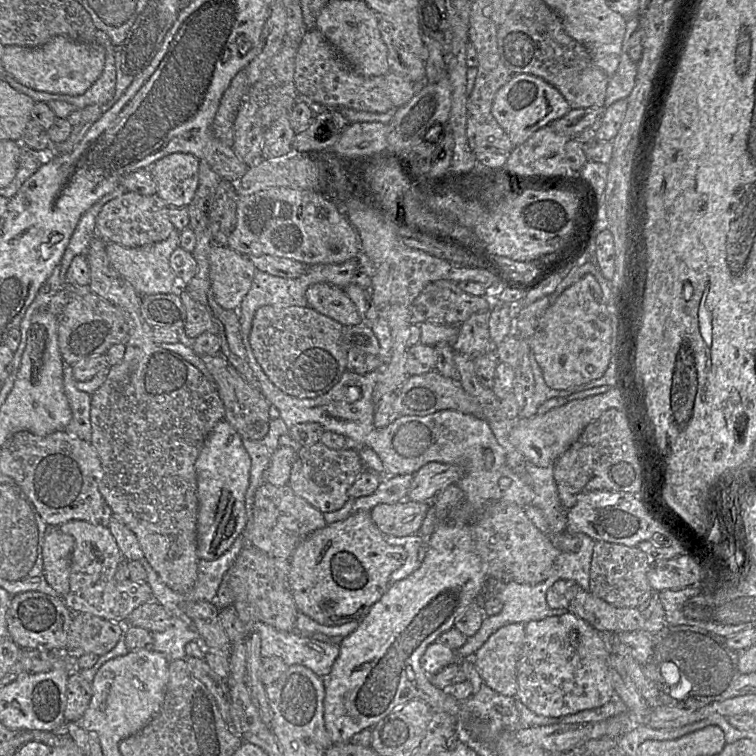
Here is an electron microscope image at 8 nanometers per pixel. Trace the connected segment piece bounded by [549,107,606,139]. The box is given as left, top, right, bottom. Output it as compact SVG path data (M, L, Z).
M605 107L571 109L565 116L549 125L556 133L572 139L596 120L601 120L605 109Z

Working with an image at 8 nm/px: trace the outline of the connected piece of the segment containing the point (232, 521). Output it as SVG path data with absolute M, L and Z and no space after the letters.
M225 419L207 436L195 463L198 496L198 557L213 561L231 548L244 532L247 521L246 492L251 459L242 436Z

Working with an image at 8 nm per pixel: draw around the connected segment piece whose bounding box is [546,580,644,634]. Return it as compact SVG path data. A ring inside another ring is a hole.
M558 580L546 593L546 602L551 609L565 609L569 613L585 620L602 634L617 634L636 630L644 630L644 617L638 608L616 607L583 590L575 581Z

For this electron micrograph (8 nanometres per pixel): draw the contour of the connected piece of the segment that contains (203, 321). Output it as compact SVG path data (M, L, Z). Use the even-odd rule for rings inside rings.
M184 289L179 290L178 293L186 311L183 334L190 339L194 339L205 332L218 335L218 325L208 309L193 299Z

